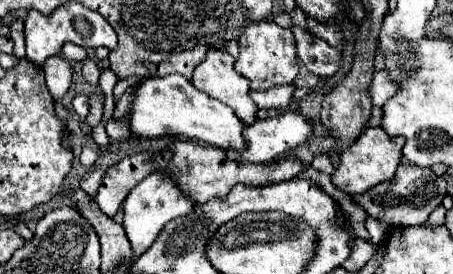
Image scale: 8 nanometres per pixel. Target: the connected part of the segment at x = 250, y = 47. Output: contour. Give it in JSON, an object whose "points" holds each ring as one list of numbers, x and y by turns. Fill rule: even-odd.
{"points":[[274,22,250,24,246,32,238,40,240,56,234,64,236,72,250,80,252,90,268,90,280,84,292,84,298,74,298,58,296,58,296,40,294,34,286,28,280,28]]}

